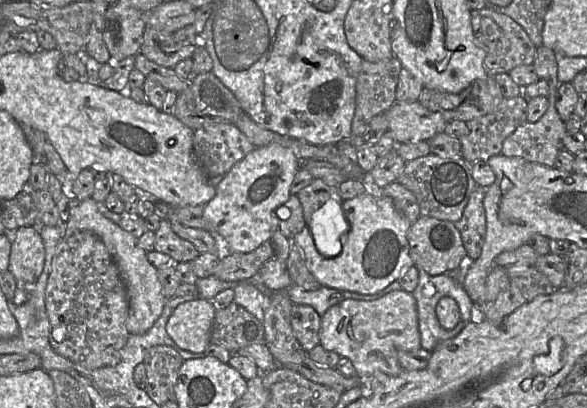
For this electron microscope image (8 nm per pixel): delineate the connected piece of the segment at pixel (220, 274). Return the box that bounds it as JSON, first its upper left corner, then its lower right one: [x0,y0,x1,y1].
[214,241,275,282]

